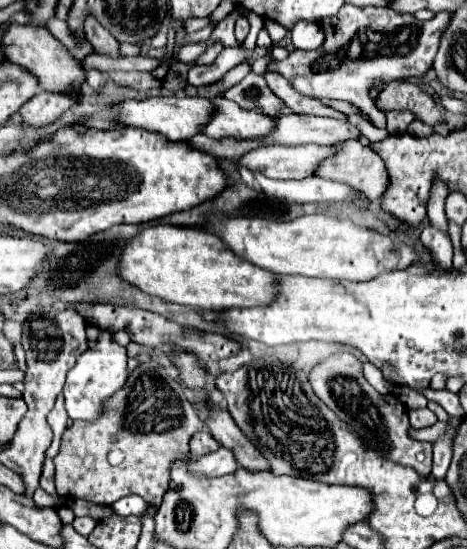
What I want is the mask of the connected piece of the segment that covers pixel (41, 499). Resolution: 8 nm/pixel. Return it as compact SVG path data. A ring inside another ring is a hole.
M38 487L34 491L34 497L32 497L40 507L54 507L58 509L62 505L62 499L60 497L54 497L54 495L48 495L46 491L42 491L42 487Z

